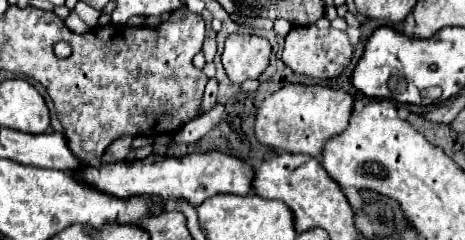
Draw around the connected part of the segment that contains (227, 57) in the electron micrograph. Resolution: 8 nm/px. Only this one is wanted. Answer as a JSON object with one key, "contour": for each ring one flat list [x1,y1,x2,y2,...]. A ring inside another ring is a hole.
{"contour":[[230,34,222,52,222,64,234,84,258,78,270,60,270,42,254,34]]}

